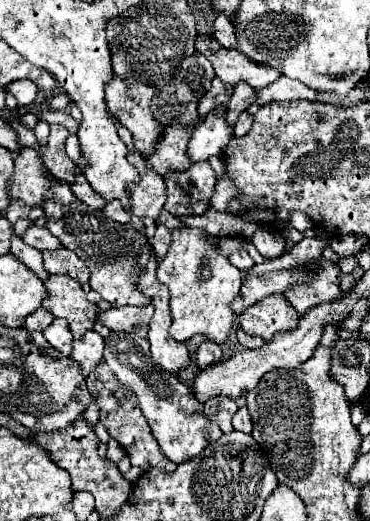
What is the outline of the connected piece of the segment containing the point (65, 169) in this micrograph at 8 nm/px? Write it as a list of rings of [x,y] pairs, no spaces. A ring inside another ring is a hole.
[[[52,127],[52,149],[50,147],[40,147],[42,151],[42,159],[48,167],[48,171],[66,183],[74,183],[74,175],[76,175],[76,167],[74,163],[68,159],[66,151],[64,151],[64,141],[68,137],[66,127]]]

